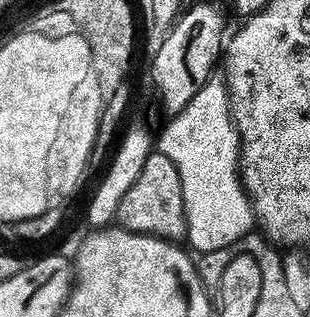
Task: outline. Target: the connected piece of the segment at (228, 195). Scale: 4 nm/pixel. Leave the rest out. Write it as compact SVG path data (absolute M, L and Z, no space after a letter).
M213 74L189 105L168 120L160 136L158 133L157 150L173 162L181 178L188 245L202 254L234 247L257 221L242 184L242 144L231 114L226 79Z

